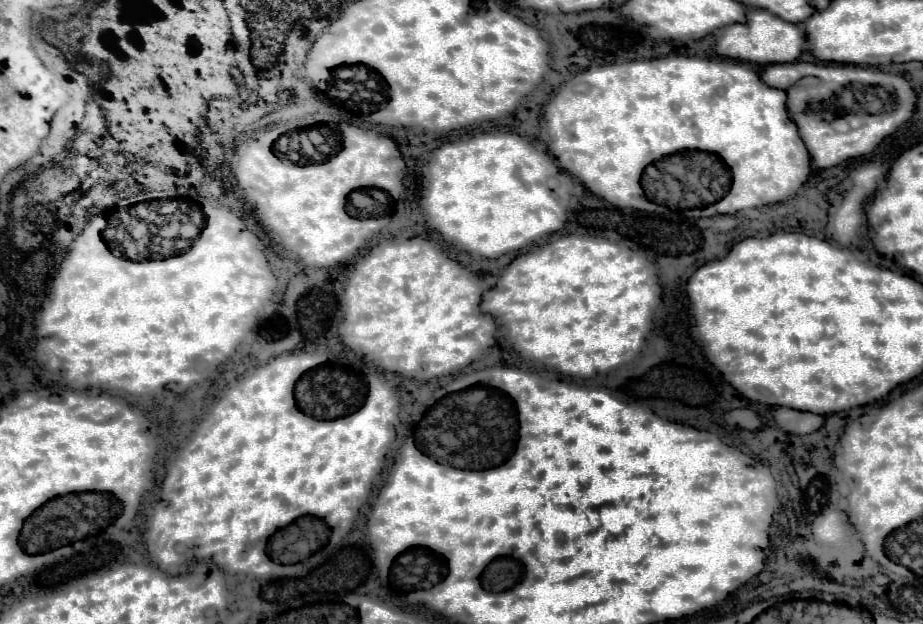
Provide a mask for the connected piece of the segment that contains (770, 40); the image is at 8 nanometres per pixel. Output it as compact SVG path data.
M751 8L747 12L745 22L721 28L721 34L717 36L717 42L715 42L715 52L721 56L755 62L755 64L795 62L801 56L805 44L807 44L807 34L799 24L785 22L783 18L779 18L767 10Z

